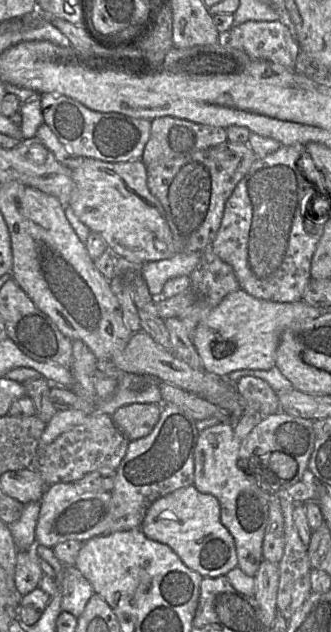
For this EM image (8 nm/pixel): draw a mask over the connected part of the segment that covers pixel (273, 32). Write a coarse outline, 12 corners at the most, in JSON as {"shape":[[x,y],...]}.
{"shape":[[246,21],[227,45],[295,69],[300,51],[277,21]]}

